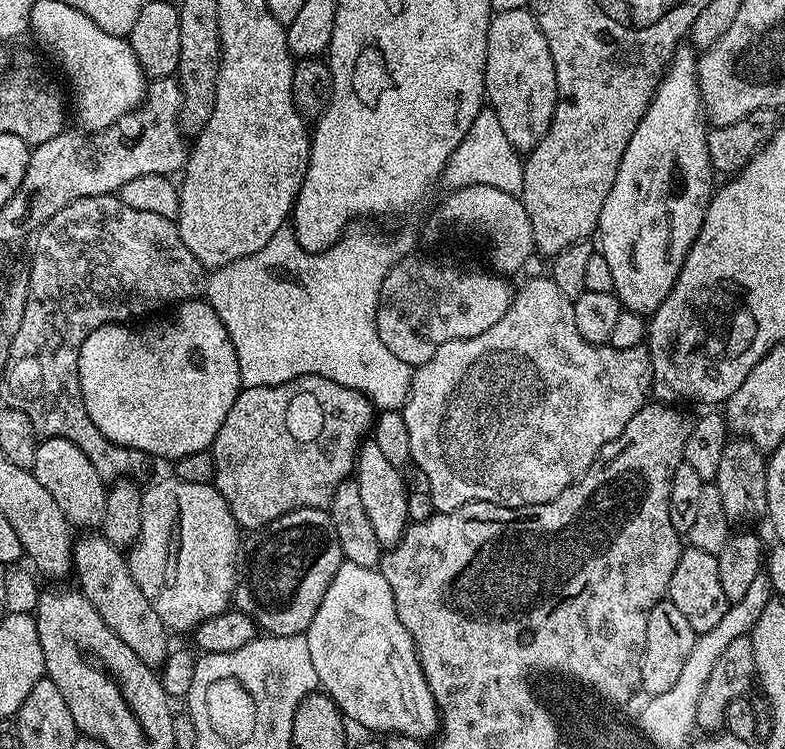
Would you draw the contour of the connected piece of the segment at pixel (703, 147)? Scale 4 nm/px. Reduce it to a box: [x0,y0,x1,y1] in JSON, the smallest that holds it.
[598,46,714,318]

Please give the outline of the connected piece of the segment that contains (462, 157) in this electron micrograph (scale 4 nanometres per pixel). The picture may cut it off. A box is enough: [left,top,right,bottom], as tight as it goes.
[442,106,524,196]

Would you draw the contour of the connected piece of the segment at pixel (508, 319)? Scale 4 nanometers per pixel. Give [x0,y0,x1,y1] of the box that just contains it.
[402,275,652,512]

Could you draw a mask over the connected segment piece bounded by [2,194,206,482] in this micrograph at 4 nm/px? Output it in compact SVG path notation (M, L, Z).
M116 194L78 198L74 202L70 202L70 206L62 206L62 210L58 210L58 214L54 214L54 218L50 218L44 223L43 231L45 233L48 232L48 260L34 265L30 270L27 269L28 297L25 302L25 313L22 314L22 324L18 328L18 332L14 334L13 345L10 346L8 364L2 373L4 392L8 395L8 400L6 400L7 407L17 408L22 410L22 414L27 414L30 417L30 422L34 422L34 430L37 437L57 436L58 438L66 438L70 442L74 442L74 446L78 446L78 450L82 450L82 454L86 454L86 458L90 458L90 463L94 466L94 470L98 470L98 474L105 482L128 477L141 478L140 476L144 476L148 472L148 463L150 463L148 453L137 448L124 448L122 445L108 440L102 434L102 430L98 430L98 426L94 426L90 414L86 414L86 402L82 398L82 386L78 378L78 354L80 353L80 347L82 342L86 342L86 338L90 333L98 330L104 324L132 322L135 316L144 316L147 312L156 312L163 304L175 306L185 300L203 297L206 292L206 269L204 265L198 262L198 258L194 258L194 254L190 254L190 250L186 250L186 242L182 242L180 231L176 229L173 221L162 218L158 214L150 214L150 210L134 210L131 206L123 204L120 201L119 195Z

